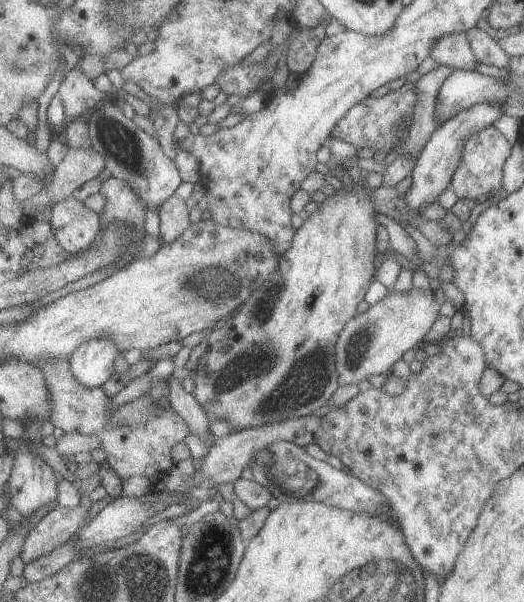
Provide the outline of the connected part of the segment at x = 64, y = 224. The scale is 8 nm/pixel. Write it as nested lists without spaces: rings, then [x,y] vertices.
[[[74,197],[56,202],[52,216],[50,222],[58,241],[72,255],[88,251],[102,229],[99,213]]]

